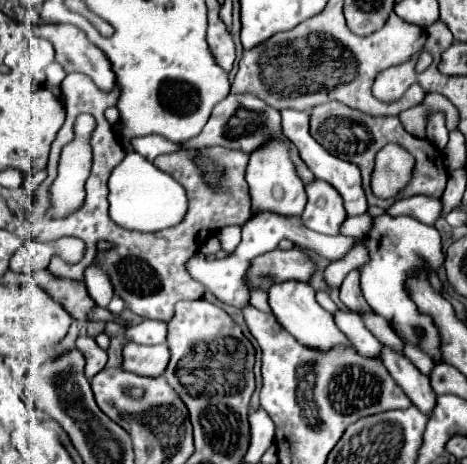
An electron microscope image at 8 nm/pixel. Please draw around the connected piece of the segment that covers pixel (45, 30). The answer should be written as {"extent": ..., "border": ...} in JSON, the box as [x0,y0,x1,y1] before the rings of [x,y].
{"extent":[32,25,116,91],"border":[[[38,25],[32,29],[34,37],[46,39],[56,49],[56,61],[64,67],[66,73],[78,71],[88,75],[98,89],[110,91],[116,87],[110,61],[104,53],[94,47],[86,35],[74,25]]]}

